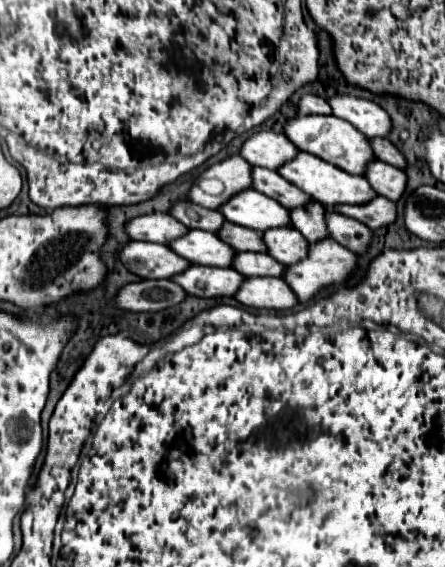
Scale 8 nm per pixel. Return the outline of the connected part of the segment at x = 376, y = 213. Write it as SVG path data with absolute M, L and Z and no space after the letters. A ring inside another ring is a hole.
M374 197L370 203L364 205L334 205L336 213L358 219L360 223L368 225L370 229L378 229L390 225L396 219L396 205L386 197Z

